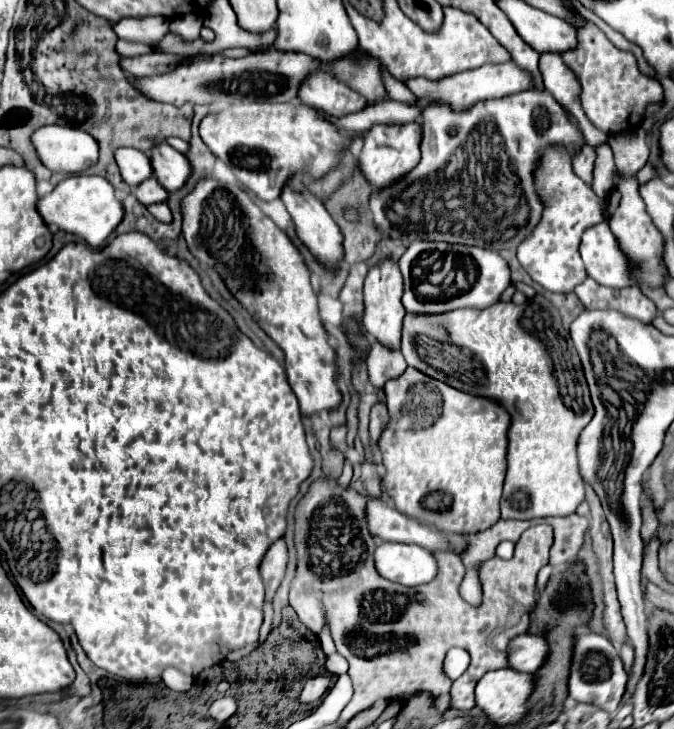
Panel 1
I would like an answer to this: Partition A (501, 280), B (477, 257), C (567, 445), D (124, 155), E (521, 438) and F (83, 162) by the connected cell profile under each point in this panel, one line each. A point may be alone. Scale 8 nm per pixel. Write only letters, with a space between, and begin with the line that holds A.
A B
C E
D
F

